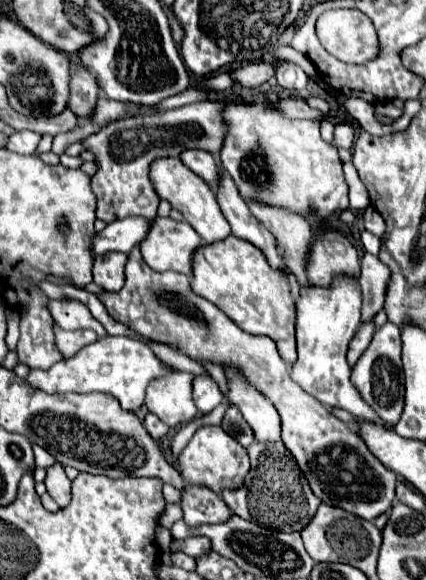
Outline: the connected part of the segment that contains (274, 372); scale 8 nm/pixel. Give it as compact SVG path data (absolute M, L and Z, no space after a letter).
M135 246L127 256L125 286L119 292L105 292L99 296L115 320L127 324L143 338L175 346L193 360L201 358L221 366L239 368L243 376L255 388L263 390L277 408L283 422L283 442L299 462L311 490L323 502L341 506L365 520L375 520L393 506L397 482L395 472L371 454L355 428L349 428L345 422L335 418L331 410L311 398L311 394L299 390L299 384L291 380L289 366L279 358L271 338L243 332L217 306L199 298L191 290L187 276L179 272L151 270L143 262L139 246Z

